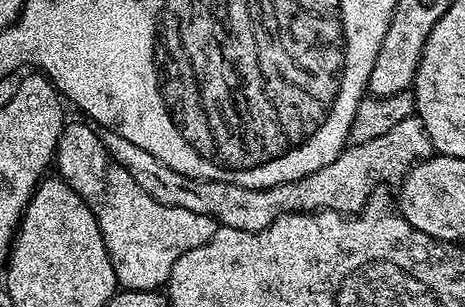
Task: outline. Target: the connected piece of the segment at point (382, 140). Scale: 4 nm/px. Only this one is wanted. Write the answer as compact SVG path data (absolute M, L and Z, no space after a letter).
M413 115L402 119L402 123L398 123L398 127L390 127L390 131L386 131L386 135L378 135L378 139L370 139L370 143L348 145L344 152L338 155L338 159L334 159L334 163L326 163L326 167L322 167L302 179L283 181L281 185L275 185L269 189L243 189L237 184L218 183L217 180L200 180L182 175L181 172L166 167L148 151L143 151L142 147L135 146L128 139L123 139L116 132L103 130L101 141L108 154L123 166L134 181L156 202L162 203L163 206L181 207L182 210L191 211L196 215L206 215L214 218L222 227L234 227L238 231L262 231L266 227L270 227L270 223L274 223L288 213L315 213L329 209L335 213L355 215L363 209L377 187L388 183L384 181L399 182L417 161L425 161L434 153L432 140L426 135L424 124L419 117Z

